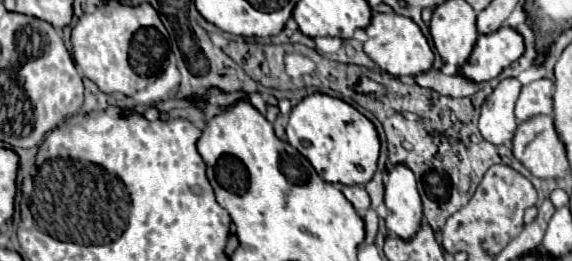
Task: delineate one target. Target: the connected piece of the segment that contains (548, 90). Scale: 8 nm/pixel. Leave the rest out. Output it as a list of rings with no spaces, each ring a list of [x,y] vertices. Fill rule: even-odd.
[[[539,79],[521,89],[515,107],[515,117],[519,121],[551,113],[553,113],[553,83],[549,79]]]

